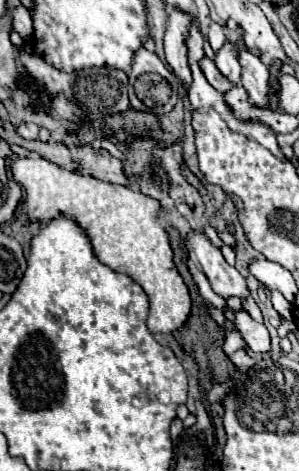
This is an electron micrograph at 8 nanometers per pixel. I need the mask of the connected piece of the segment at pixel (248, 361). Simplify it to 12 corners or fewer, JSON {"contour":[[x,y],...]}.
{"contour":[[242,349],[229,359],[243,373],[255,364]]}

